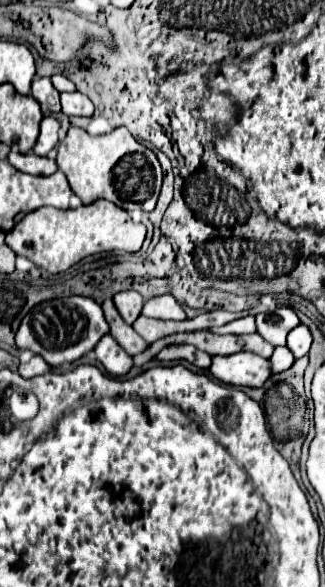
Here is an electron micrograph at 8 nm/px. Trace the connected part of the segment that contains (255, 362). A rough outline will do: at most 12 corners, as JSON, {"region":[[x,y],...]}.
{"region":[[250,351],[214,355],[210,373],[228,385],[262,387],[270,363]]}

